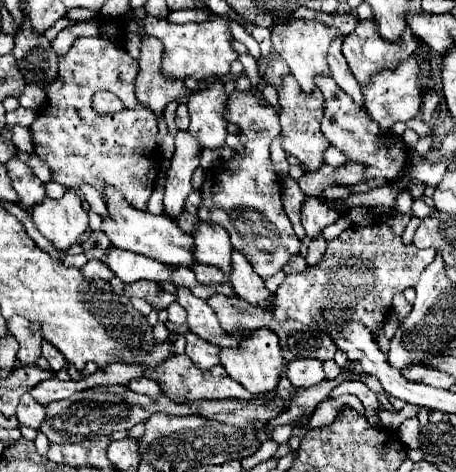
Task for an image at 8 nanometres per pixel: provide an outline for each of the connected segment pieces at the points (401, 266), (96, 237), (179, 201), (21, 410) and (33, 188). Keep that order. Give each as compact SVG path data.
M374 222L372 226L366 228L350 226L338 238L326 244L324 258L316 266L308 266L300 274L286 276L286 280L278 286L274 294L278 298L278 310L274 310L274 316L278 320L292 318L292 320L300 320L302 324L314 324L314 318L318 318L318 314L326 314L326 318L350 318L350 320L364 322L374 332L376 324L388 316L388 310L392 306L392 296L404 292L410 286L416 286L420 274L434 258L436 258L436 250L418 250L416 246L404 246L402 238L394 236L390 226L386 226L384 222L378 224Z
M100 230L98 232L92 232L90 238L82 242L82 252L88 258L102 258L106 254L106 250L110 250L110 248L112 248L112 242Z
M178 130L174 138L174 156L172 156L172 168L168 172L166 180L166 196L164 196L164 214L178 218L184 210L184 200L188 192L192 190L192 174L198 168L202 146L200 142L184 130Z
M24 394L20 398L20 404L18 404L18 420L20 420L20 424L34 428L34 426L42 424L44 416L46 416L46 406L44 404L36 402L30 394Z
M12 158L12 160L6 162L6 170L8 170L8 176L12 180L14 190L20 194L22 204L26 208L34 206L34 202L44 198L46 188L26 162L22 162L20 158Z

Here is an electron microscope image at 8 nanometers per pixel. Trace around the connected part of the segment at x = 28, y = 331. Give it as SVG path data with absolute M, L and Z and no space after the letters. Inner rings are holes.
M20 316L20 318L6 320L6 328L20 344L18 360L22 364L36 364L36 360L40 358L40 344L42 344L40 322L32 322Z

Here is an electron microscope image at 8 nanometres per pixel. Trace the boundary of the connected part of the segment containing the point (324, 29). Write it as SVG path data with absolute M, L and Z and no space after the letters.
M292 20L292 22L284 22L284 24L276 24L272 26L272 46L274 50L288 62L290 72L294 74L294 78L298 80L298 84L302 86L302 90L312 92L314 90L314 78L318 74L330 74L328 70L328 62L326 62L326 50L330 46L330 42L338 36L336 28L324 26L318 20Z

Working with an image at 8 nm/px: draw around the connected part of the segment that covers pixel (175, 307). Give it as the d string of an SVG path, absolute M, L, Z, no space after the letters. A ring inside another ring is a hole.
M172 302L166 312L168 312L168 320L174 322L174 324L184 324L186 322L186 310L178 302Z

